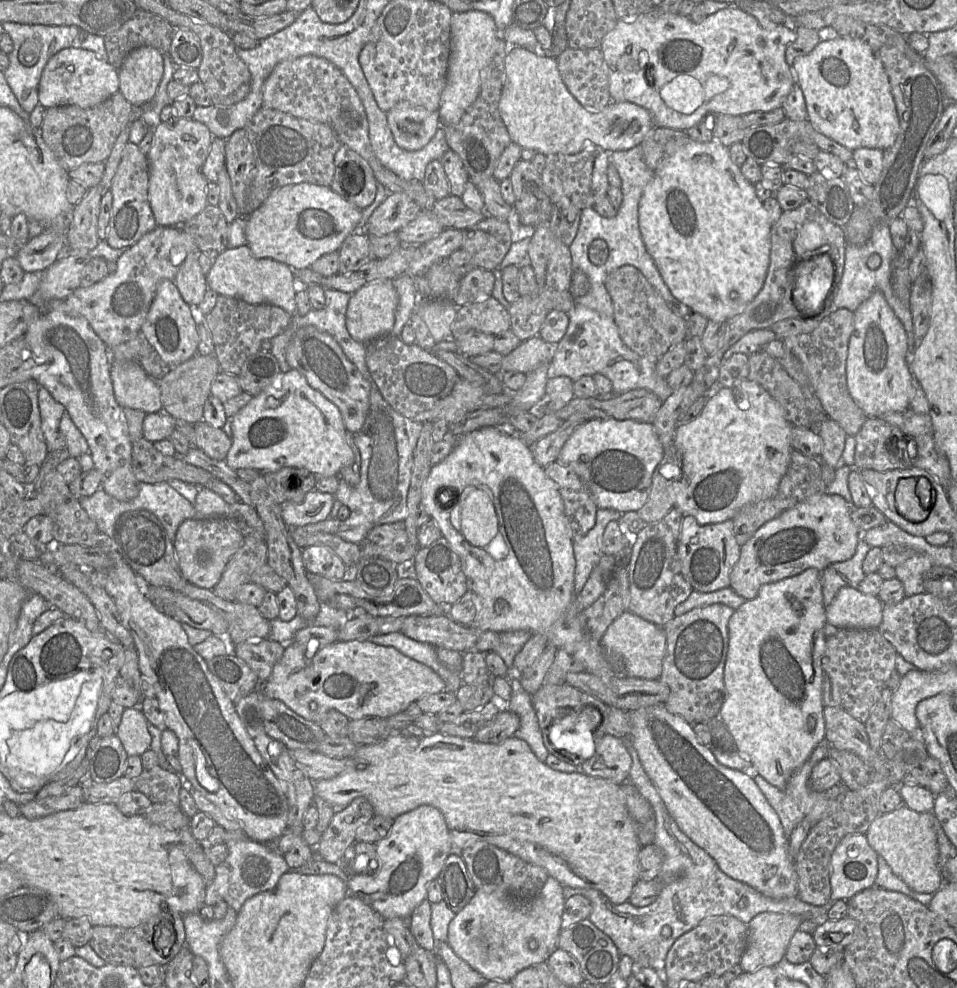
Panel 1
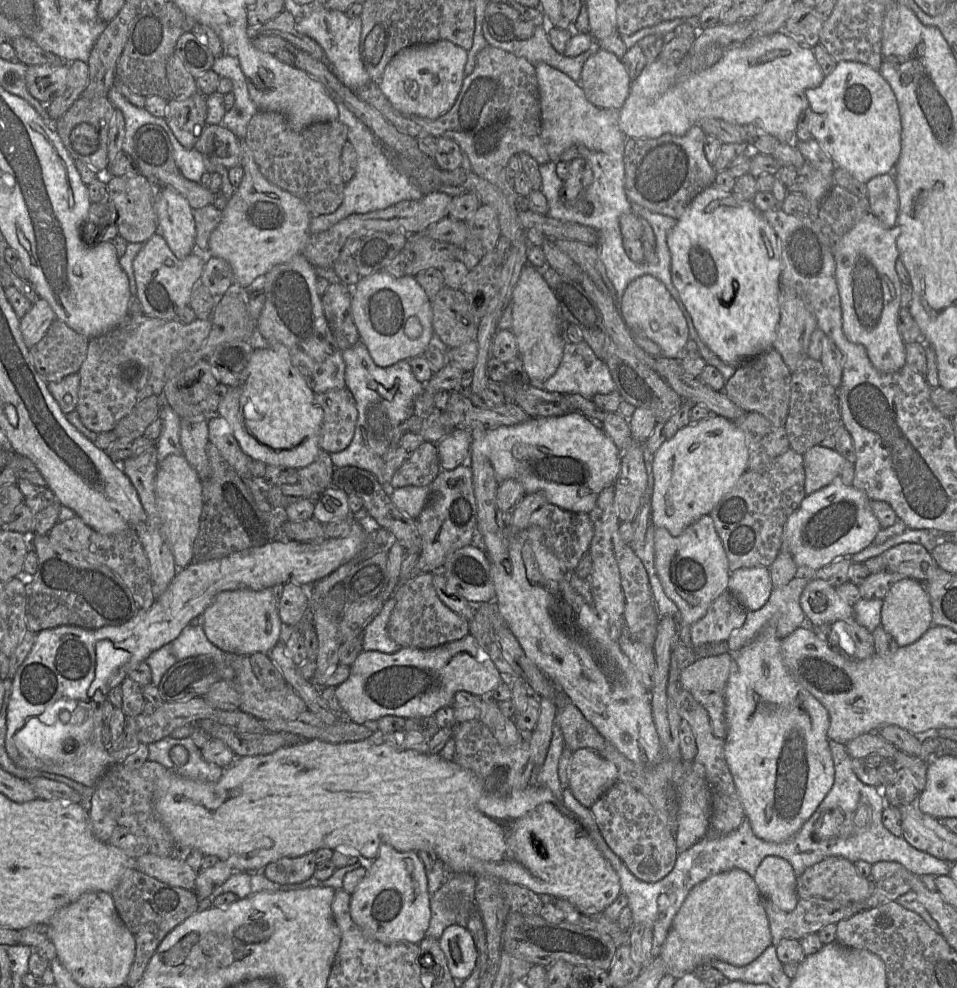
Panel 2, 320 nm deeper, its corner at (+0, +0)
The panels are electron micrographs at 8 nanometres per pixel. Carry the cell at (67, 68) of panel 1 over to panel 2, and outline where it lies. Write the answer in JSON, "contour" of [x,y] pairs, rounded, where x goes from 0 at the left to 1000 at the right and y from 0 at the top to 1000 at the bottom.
{"contour":[[[71,64],[65,66],[30,66],[27,86],[30,94],[46,105],[63,96],[70,85]]]}

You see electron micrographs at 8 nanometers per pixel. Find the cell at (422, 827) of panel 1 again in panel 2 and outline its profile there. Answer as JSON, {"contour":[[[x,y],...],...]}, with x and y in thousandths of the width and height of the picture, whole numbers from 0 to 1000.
{"contour":[[[397,853],[394,867],[366,907],[366,926],[379,944],[393,952],[438,954],[450,929],[445,879],[433,861],[415,861]]]}

